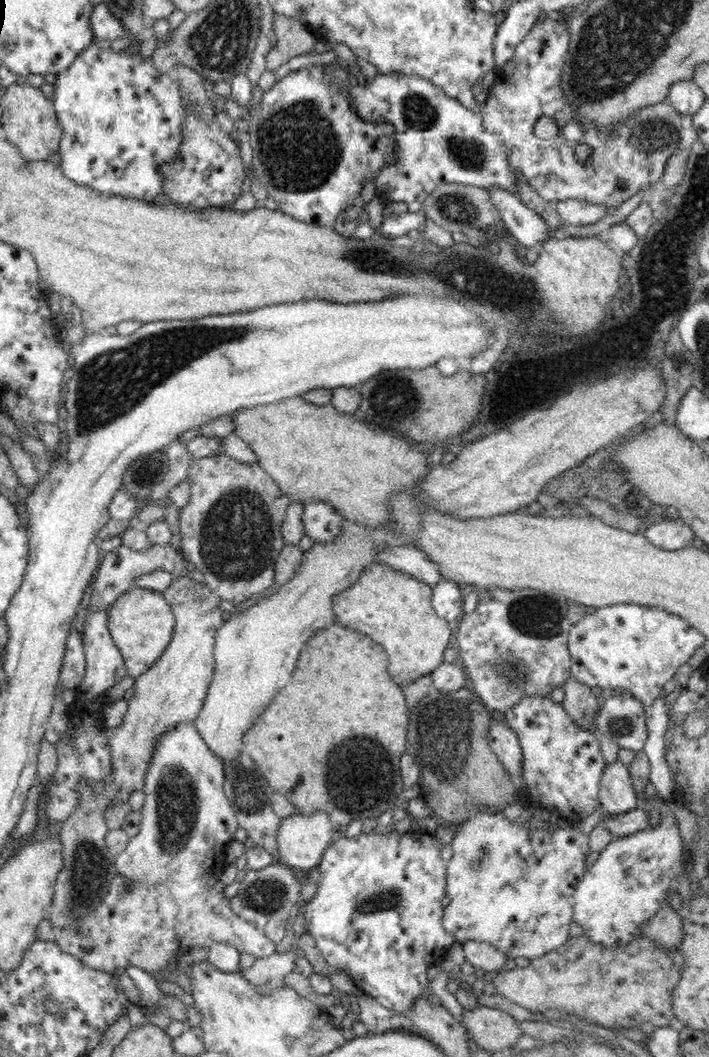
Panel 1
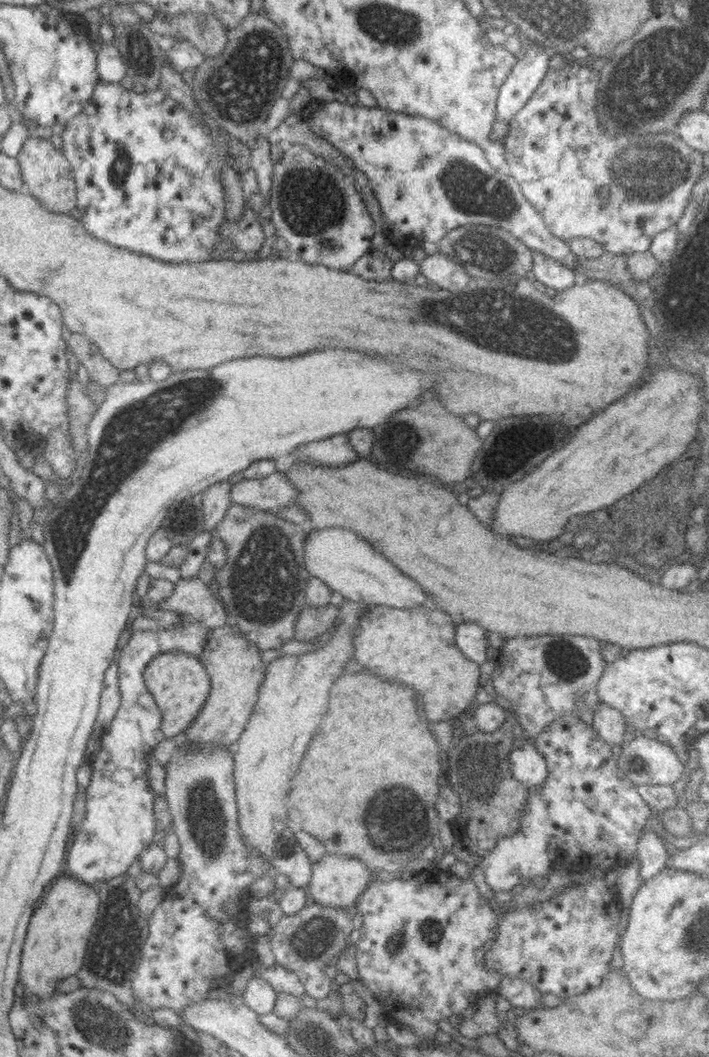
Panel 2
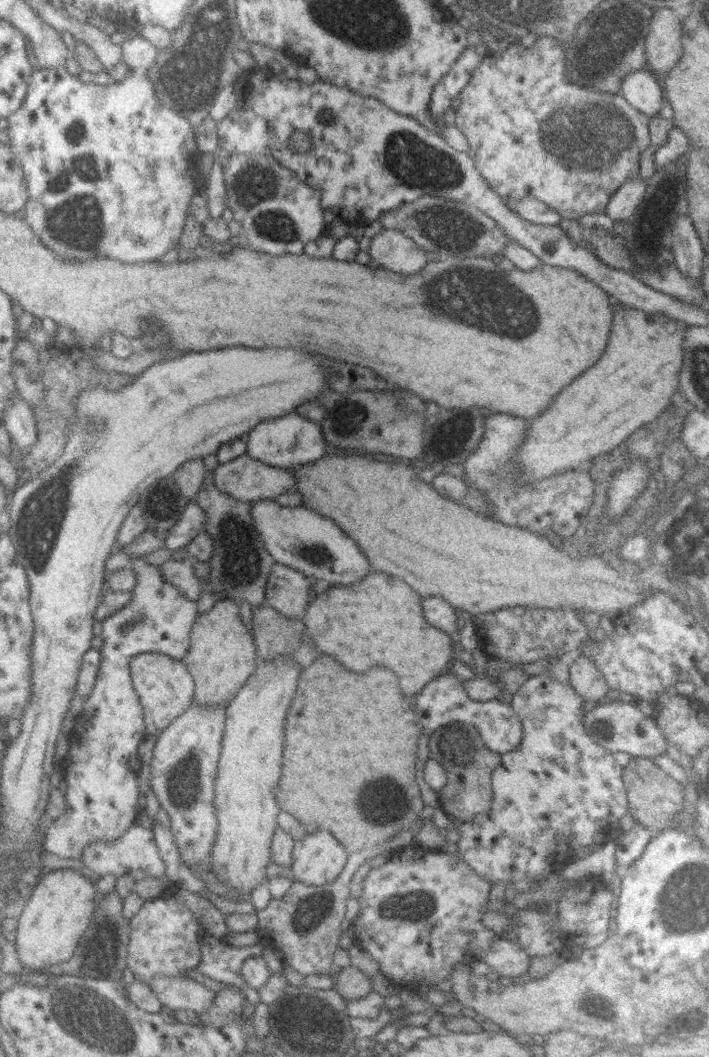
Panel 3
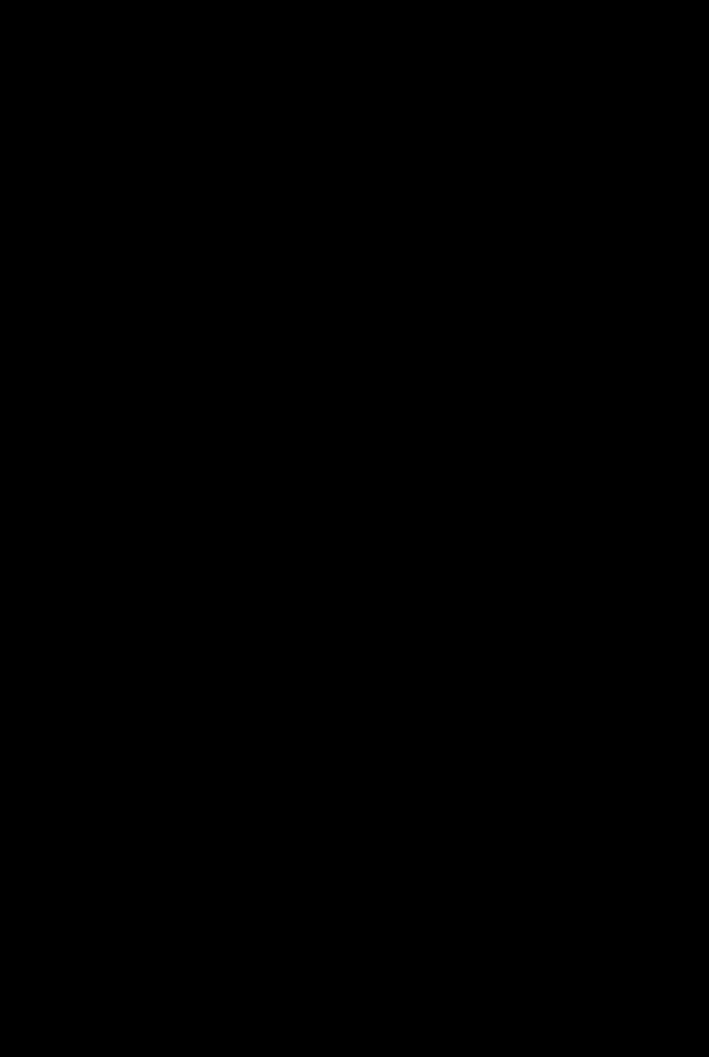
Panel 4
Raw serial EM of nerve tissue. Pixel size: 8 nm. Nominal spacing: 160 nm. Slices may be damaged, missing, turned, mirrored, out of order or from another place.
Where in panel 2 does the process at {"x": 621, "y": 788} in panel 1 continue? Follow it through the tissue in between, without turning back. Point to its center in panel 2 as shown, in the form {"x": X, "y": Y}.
{"x": 653, "y": 856}

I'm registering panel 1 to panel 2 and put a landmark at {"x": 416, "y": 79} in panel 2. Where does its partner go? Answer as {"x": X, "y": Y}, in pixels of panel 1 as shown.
{"x": 396, "y": 35}

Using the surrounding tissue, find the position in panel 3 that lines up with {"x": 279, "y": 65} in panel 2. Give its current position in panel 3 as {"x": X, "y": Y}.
{"x": 229, "y": 51}

